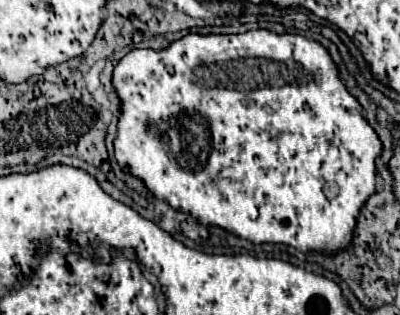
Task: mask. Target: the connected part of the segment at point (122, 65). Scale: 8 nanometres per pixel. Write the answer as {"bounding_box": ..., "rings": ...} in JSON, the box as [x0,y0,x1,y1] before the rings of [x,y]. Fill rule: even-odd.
{"bounding_box":[113,30,381,252],"rings":[[[251,30],[245,34],[235,36],[201,36],[201,34],[187,34],[185,38],[173,42],[167,50],[131,50],[113,70],[113,86],[121,98],[123,116],[119,118],[119,132],[115,138],[115,158],[123,168],[129,168],[131,174],[139,176],[145,186],[161,200],[167,200],[173,208],[181,208],[189,212],[203,224],[215,224],[233,232],[253,244],[261,242],[275,242],[275,244],[291,244],[301,252],[319,250],[319,252],[337,252],[347,248],[351,240],[351,232],[355,226],[355,218],[359,208],[363,206],[365,198],[375,192],[375,160],[381,154],[381,142],[373,128],[363,118],[363,110],[359,102],[345,90],[345,84],[337,76],[337,68],[327,54],[327,50],[317,44],[315,40],[307,40],[303,36],[293,34],[273,34],[269,30]],[[277,68],[275,82],[285,82],[283,86],[271,86],[271,72]],[[331,180],[339,186],[339,194],[327,198],[323,192],[325,182]]]}

